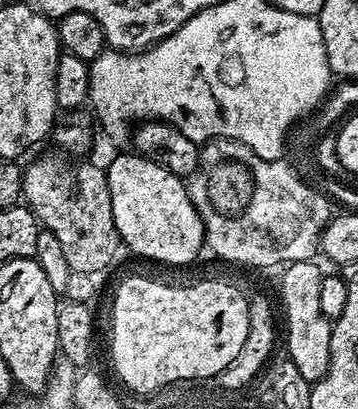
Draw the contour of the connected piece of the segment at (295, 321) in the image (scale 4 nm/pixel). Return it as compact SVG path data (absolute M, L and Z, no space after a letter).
M317 261L291 262L281 272L282 274L282 306L286 309L286 350L288 361L304 376L308 383L319 382L330 367L330 345L332 344L332 322L320 312L320 284L324 270L317 266Z

